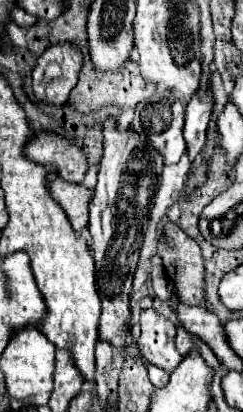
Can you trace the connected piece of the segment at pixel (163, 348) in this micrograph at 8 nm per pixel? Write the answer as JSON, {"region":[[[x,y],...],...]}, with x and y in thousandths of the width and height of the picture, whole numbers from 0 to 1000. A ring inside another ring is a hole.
{"region":[[[634,750],[584,755],[576,794],[584,794],[584,813],[568,823],[568,847],[584,871],[626,881],[609,886],[617,925],[634,939],[675,939],[691,930],[691,905],[716,900],[749,876],[716,837],[724,794],[700,774],[650,765]]]}

